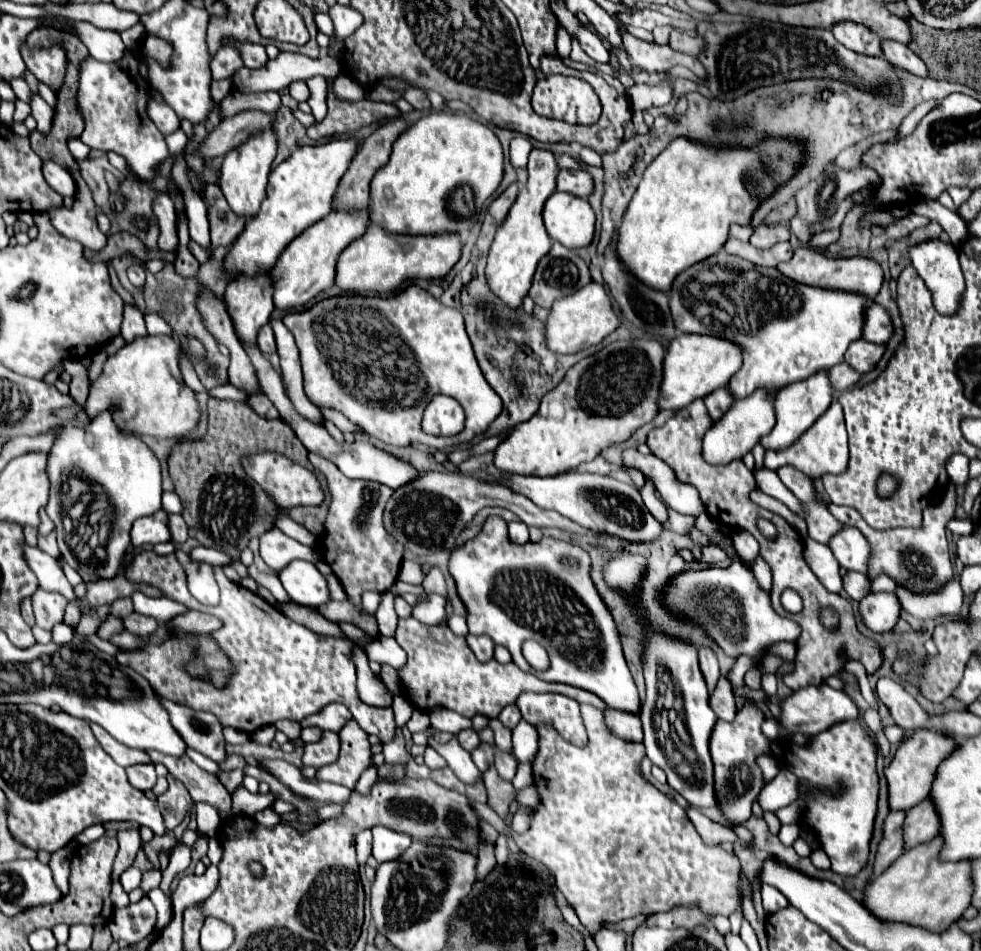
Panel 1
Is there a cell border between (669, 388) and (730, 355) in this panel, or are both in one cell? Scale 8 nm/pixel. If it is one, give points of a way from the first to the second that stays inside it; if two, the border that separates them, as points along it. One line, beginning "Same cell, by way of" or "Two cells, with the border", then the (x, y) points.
Same cell, by way of (670, 387), (723, 367)

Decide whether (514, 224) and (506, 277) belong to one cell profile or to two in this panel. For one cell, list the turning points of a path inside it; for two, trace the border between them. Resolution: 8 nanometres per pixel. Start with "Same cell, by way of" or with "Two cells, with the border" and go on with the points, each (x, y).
Same cell, by way of (512, 248), (506, 266)

